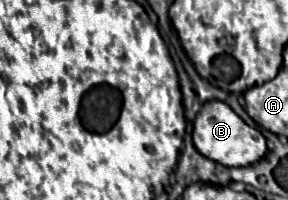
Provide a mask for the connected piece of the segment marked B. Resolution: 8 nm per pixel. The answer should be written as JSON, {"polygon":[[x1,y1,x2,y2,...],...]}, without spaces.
{"polygon":[[210,100,202,104,202,110,194,120,192,140,202,156,224,166,250,166,266,154,266,140,260,130,248,126,226,102,220,100]]}

